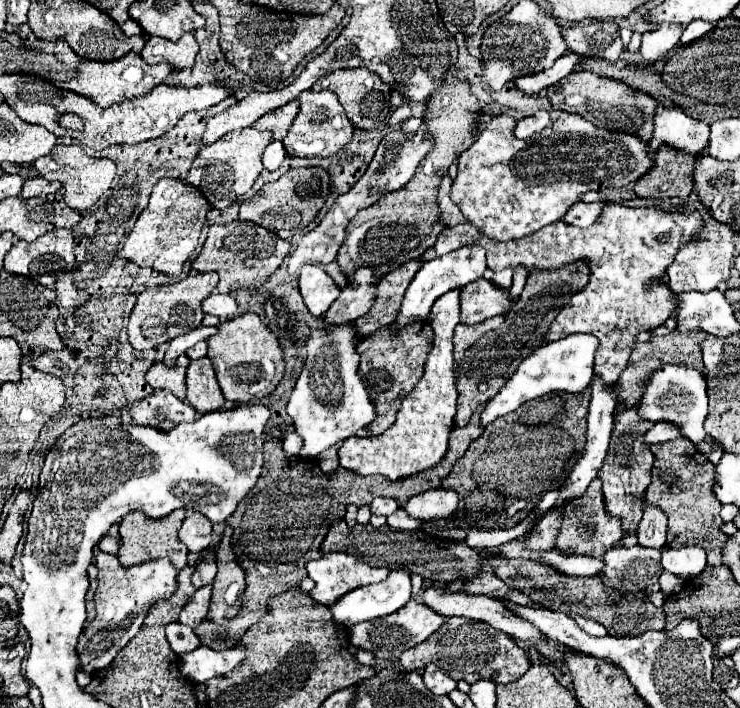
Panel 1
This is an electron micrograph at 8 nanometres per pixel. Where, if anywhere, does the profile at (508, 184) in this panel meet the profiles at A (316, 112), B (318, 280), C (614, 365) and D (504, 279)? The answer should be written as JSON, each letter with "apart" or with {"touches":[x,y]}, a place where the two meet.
{"A":"apart","B":"apart","C":{"touches":[513,239]},"D":"apart"}

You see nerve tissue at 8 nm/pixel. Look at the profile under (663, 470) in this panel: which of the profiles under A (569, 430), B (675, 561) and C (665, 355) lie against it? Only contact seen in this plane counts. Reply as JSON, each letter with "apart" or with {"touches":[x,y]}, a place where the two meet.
{"A":"apart","B":{"touches":[691,544]},"C":"apart"}

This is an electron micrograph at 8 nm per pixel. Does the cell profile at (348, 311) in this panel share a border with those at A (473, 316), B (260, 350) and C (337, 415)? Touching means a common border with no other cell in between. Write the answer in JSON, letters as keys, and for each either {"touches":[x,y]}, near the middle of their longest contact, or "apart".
{"A":"apart","B":"apart","C":{"touches":[341,323]}}

